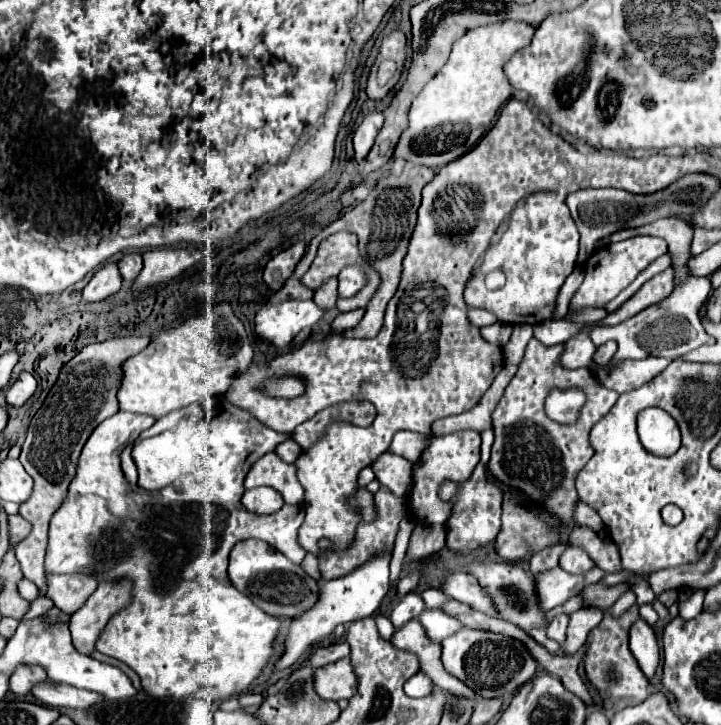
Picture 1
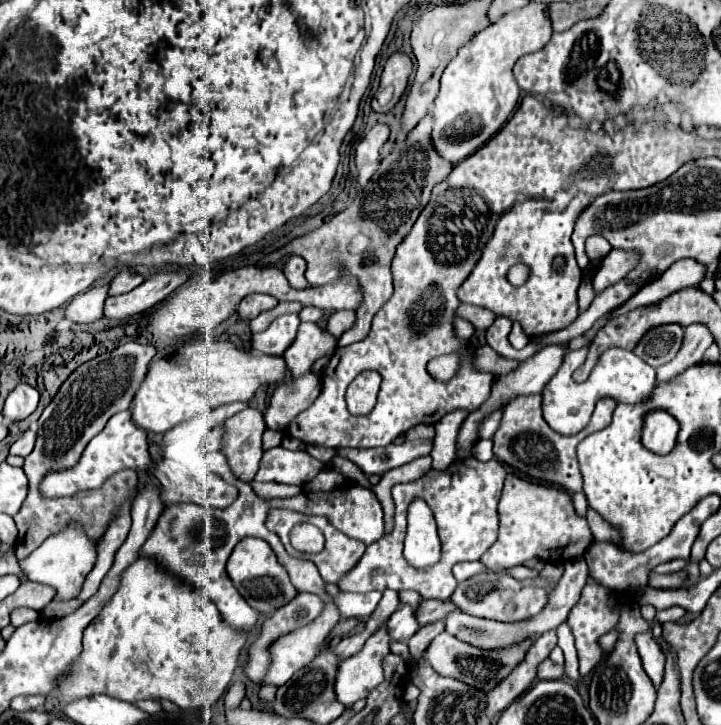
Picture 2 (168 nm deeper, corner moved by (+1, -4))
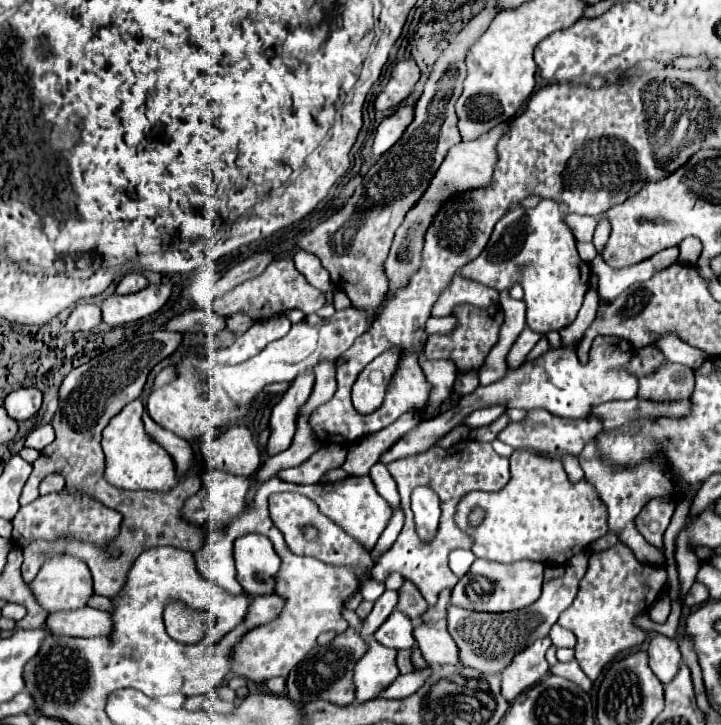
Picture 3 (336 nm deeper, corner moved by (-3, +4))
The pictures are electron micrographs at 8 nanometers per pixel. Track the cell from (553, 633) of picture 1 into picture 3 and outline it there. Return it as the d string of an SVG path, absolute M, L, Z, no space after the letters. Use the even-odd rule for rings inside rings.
M549 637L535 641L517 657L513 657L511 665L501 673L501 693L509 703L547 675L549 665L545 661L545 651L549 645Z

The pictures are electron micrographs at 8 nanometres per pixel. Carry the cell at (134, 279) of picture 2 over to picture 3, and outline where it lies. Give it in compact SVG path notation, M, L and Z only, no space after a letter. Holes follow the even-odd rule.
M131 273L131 275L125 275L121 279L121 283L117 285L117 295L129 295L129 293L137 293L141 289L149 287L149 281L139 275L139 273Z

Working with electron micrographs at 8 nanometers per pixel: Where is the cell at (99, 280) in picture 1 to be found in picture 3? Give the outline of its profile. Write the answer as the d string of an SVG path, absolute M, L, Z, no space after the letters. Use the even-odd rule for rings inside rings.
M79 301L77 307L71 311L65 329L75 331L91 331L101 323L101 309L89 301Z

